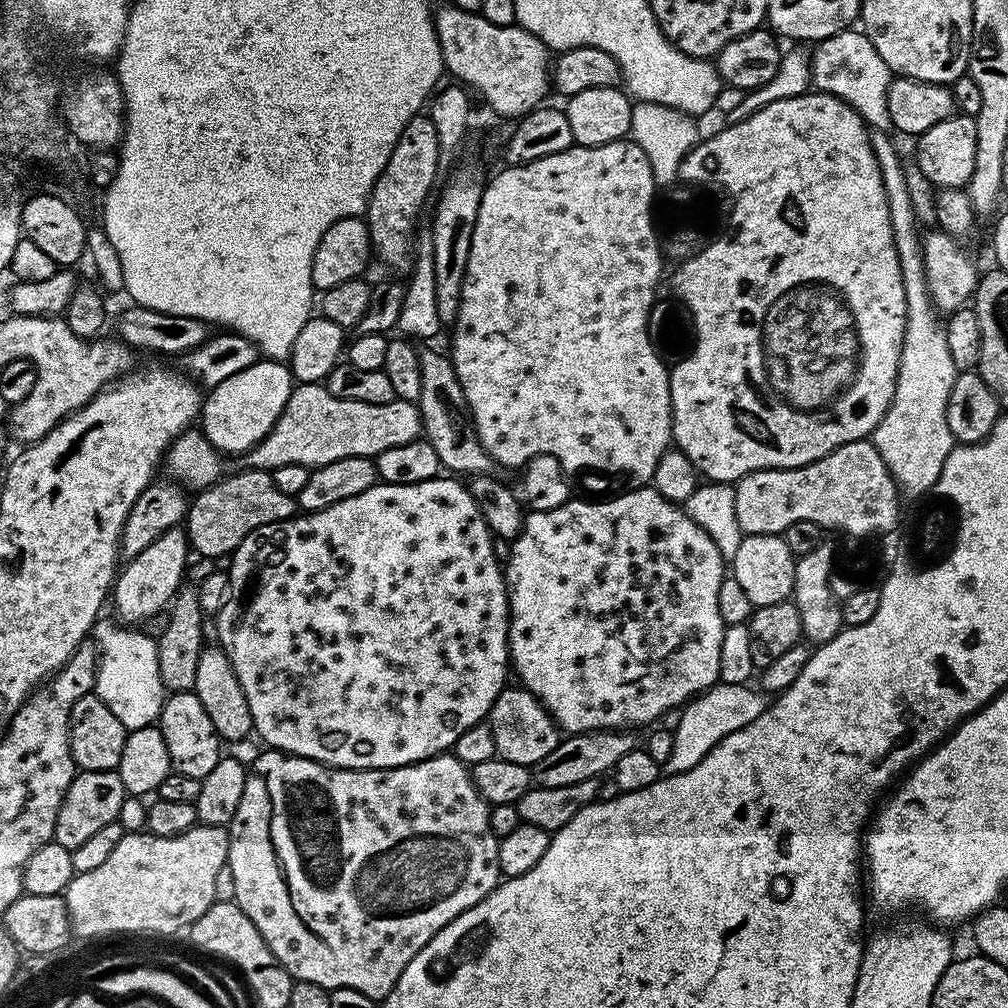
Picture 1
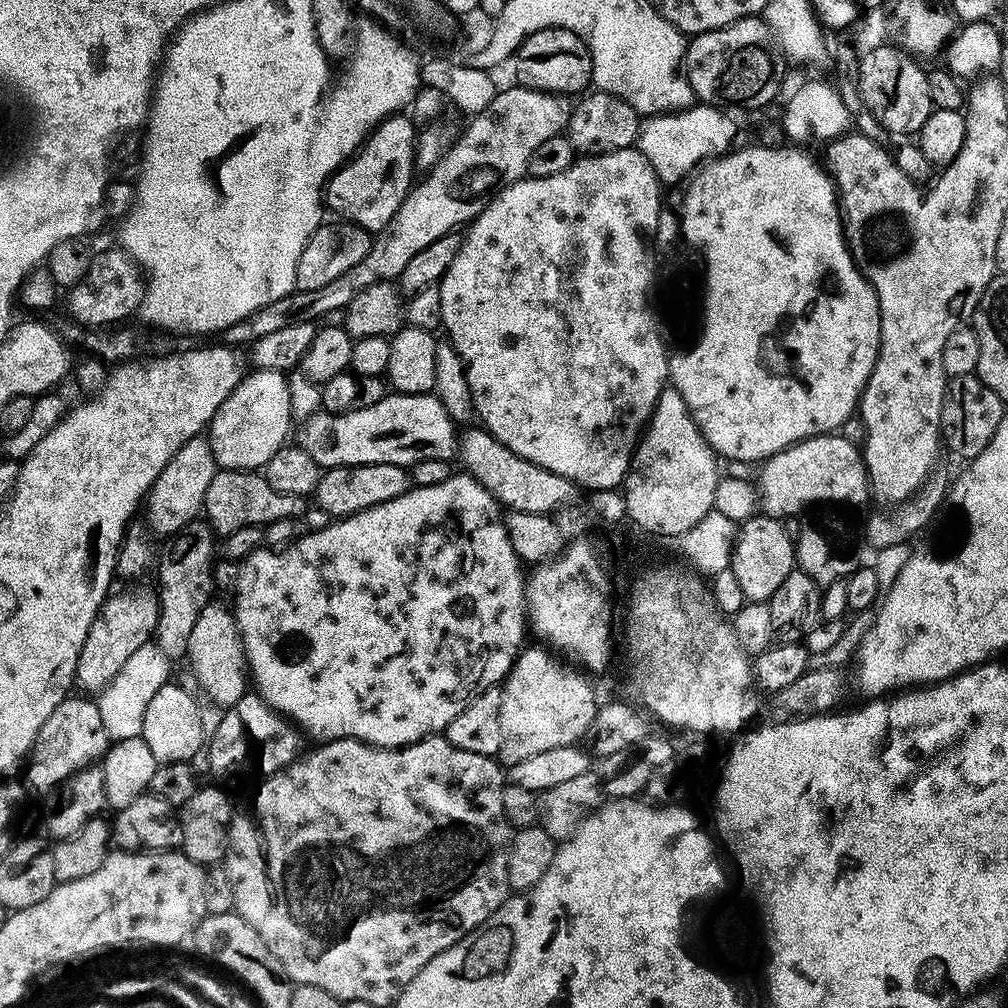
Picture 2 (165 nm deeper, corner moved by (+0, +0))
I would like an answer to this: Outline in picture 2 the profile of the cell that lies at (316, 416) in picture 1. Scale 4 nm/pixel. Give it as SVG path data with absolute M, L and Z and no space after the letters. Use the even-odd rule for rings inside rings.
M386 394L374 406L366 406L362 410L353 412L326 412L316 410L316 413L294 432L295 443L314 462L318 462L321 469L329 468L349 468L355 464L398 464L401 466L411 466L438 458L439 460L451 461L458 452L458 428L452 422L442 402L435 394L425 394L423 396L405 396L403 394Z

